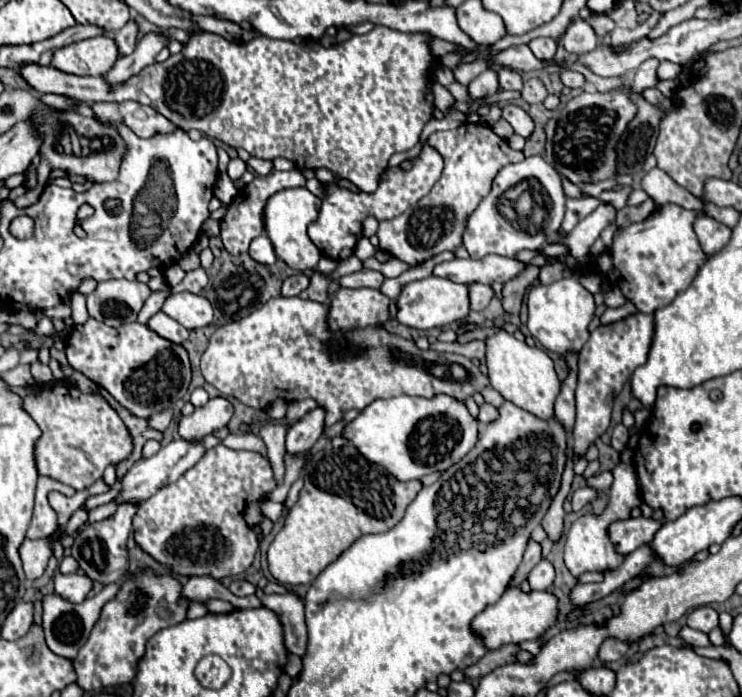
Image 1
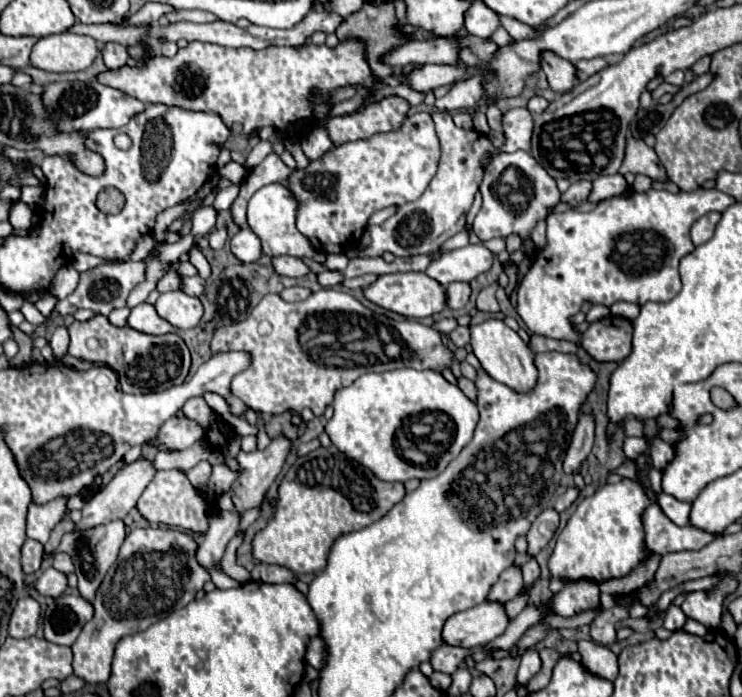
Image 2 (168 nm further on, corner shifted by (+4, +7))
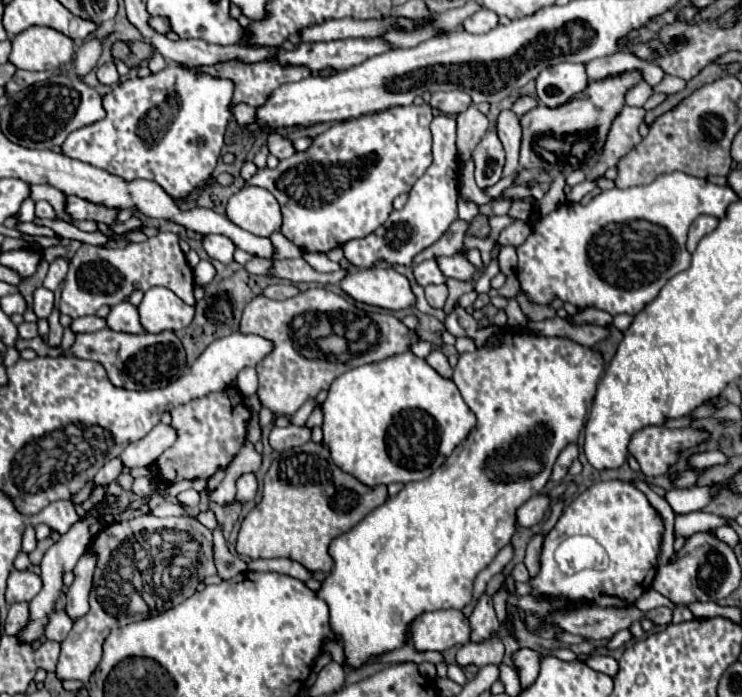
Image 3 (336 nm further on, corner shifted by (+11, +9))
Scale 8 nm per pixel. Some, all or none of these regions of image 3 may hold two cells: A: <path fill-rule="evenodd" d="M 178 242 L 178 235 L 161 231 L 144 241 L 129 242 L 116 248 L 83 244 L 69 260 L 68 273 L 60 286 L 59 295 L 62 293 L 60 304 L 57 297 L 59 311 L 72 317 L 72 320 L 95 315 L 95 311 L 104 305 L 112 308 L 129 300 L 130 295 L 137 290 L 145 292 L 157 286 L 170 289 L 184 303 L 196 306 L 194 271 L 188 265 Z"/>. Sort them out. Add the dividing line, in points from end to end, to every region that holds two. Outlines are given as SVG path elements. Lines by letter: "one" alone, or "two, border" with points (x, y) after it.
A: one

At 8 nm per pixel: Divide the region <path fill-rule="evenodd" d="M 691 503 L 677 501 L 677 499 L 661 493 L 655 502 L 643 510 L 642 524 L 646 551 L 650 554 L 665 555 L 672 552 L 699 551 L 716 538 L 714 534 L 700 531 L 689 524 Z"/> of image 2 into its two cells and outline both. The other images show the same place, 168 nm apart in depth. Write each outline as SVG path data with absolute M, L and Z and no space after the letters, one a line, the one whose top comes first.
M661 493L656 497L655 502L659 505L659 508L667 516L671 522L679 527L684 527L689 524L689 513L691 510L691 503L677 501L677 499Z
M656 502L643 510L642 524L646 551L655 555L699 551L716 538L714 534L700 531L690 524L684 527L675 525Z

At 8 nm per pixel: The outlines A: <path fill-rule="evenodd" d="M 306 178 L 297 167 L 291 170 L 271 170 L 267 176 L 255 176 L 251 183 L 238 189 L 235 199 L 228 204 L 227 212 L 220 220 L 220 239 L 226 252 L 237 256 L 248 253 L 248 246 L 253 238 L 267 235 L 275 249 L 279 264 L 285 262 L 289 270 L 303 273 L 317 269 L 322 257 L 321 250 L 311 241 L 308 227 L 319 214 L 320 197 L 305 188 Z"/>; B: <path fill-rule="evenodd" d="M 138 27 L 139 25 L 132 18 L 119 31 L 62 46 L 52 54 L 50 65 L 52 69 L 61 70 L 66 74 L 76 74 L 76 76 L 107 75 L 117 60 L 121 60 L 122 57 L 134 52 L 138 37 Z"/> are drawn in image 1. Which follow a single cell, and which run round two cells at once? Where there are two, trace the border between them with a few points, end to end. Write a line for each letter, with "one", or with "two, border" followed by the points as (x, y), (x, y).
A: two, border (303, 187), (279, 189), (266, 200), (262, 207), (262, 228), (264, 232)
B: two, border (109, 34), (116, 46), (119, 59)

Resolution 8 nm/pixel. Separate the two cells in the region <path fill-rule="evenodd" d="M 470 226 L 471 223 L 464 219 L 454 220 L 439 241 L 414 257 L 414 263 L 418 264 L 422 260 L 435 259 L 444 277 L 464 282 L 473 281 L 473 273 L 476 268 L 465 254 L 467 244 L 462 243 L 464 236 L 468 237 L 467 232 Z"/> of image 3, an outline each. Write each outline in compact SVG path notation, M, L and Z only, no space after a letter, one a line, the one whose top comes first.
M456 219L448 226L448 230L440 237L439 241L430 245L414 257L414 263L421 263L422 260L435 259L441 256L452 256L454 253L467 247L467 244L462 243L464 236L468 237L468 230L471 223L464 219Z
M466 248L454 253L452 256L441 256L435 258L436 264L446 278L457 279L458 281L473 281L475 265L467 259Z

